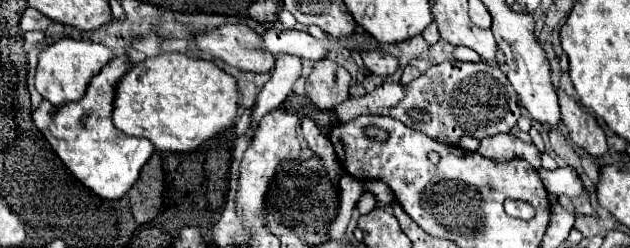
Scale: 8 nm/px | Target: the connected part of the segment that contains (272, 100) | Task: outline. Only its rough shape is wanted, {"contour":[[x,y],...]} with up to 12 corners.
{"contour":[[277,57],[257,97],[253,129],[289,97],[301,73],[299,57]]}

